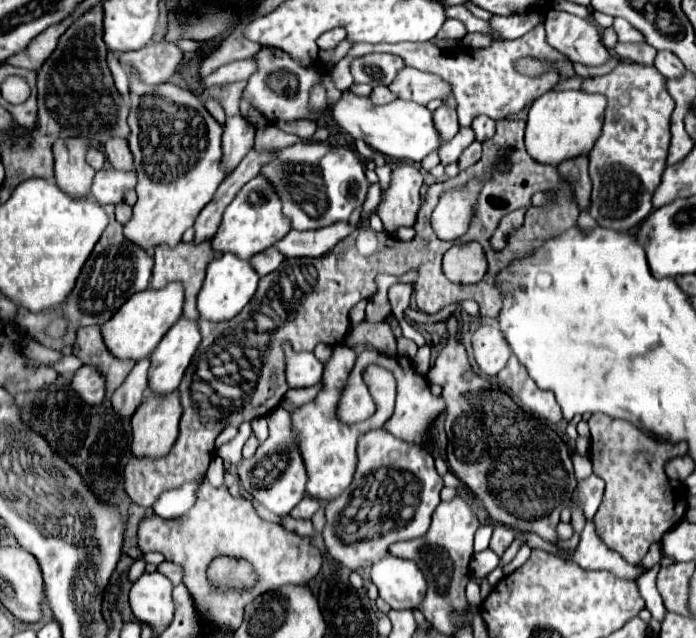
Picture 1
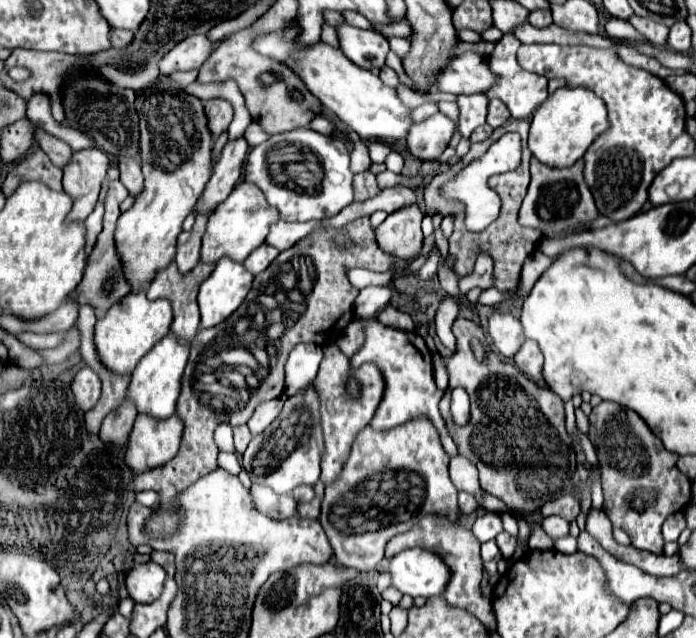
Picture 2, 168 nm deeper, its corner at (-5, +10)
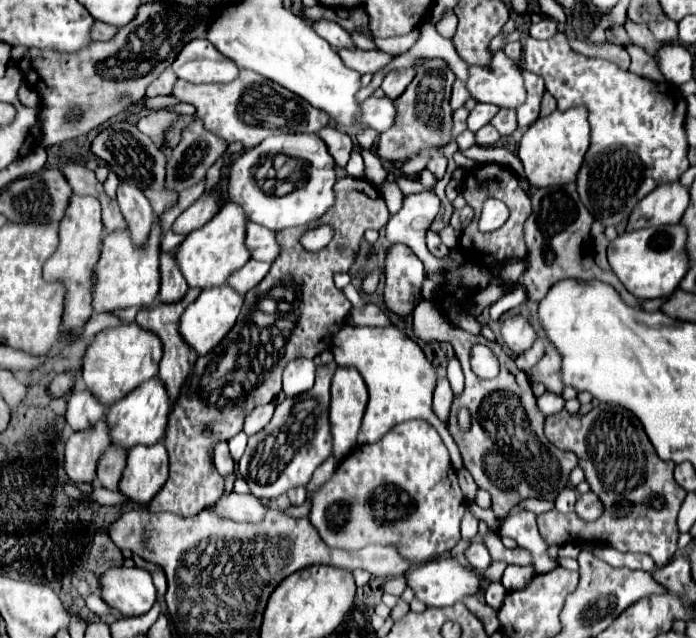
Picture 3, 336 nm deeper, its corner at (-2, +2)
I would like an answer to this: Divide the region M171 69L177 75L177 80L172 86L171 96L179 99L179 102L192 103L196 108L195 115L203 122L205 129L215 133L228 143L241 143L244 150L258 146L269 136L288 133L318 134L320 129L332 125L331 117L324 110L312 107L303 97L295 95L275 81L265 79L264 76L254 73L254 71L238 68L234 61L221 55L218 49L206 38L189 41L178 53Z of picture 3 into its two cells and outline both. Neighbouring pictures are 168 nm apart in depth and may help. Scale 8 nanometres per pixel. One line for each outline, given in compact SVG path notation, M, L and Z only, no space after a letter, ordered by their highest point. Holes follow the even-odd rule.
M206 38L189 41L171 65L180 80L190 84L229 83L239 77L238 65L221 55Z
M240 68L239 77L229 83L190 84L177 78L171 96L179 102L192 103L196 108L195 115L203 122L205 129L228 143L241 143L244 150L258 146L269 136L318 134L320 129L332 125L331 117L324 110L312 107L303 97L288 91L283 85L243 68Z

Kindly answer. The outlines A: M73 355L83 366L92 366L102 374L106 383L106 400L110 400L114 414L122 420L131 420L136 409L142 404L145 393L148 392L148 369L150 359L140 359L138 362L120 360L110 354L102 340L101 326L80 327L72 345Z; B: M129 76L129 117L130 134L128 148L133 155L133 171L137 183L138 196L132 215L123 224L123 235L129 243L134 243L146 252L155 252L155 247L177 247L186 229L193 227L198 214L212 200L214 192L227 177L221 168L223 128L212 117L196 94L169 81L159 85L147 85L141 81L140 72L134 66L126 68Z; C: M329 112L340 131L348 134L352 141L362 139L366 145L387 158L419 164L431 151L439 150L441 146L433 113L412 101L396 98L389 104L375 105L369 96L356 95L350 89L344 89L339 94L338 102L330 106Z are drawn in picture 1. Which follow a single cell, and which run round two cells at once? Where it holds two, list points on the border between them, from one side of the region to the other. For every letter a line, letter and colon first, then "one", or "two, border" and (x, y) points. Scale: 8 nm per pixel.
A: two, border (135, 362), (125, 379), (110, 395), (110, 399)
B: one
C: one

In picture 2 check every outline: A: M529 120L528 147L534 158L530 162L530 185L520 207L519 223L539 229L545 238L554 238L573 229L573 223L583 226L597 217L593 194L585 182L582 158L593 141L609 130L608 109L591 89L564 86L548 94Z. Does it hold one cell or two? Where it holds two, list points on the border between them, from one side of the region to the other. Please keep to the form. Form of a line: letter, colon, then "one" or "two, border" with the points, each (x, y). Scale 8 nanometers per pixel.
A: two, border (534, 158), (544, 164), (559, 167), (568, 166), (579, 158), (581, 159)

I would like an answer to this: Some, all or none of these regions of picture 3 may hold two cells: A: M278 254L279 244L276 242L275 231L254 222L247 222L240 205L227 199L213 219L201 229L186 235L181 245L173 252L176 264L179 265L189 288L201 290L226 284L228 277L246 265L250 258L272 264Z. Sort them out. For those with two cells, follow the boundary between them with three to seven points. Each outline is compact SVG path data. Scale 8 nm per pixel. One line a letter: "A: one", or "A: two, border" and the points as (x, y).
A: two, border (247, 222), (245, 224), (244, 242), (251, 257)

